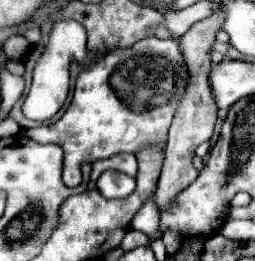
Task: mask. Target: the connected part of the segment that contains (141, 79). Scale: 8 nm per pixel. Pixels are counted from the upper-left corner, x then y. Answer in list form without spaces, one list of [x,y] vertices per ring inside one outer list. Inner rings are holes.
[[[149,36],[131,48],[117,48],[85,66],[65,114],[51,126],[23,130],[23,134],[39,144],[53,142],[63,148],[63,182],[73,188],[79,184],[81,164],[91,164],[121,152],[137,154],[145,146],[165,146],[175,108],[185,94],[187,82],[189,70],[177,38]]]

